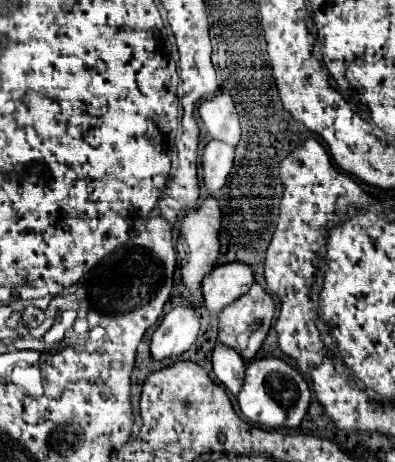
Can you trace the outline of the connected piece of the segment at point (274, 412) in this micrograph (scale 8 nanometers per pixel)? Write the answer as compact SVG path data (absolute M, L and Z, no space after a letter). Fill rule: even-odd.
M258 358L248 364L244 388L238 394L238 406L248 422L260 428L298 428L310 404L310 388L294 366L280 358Z

